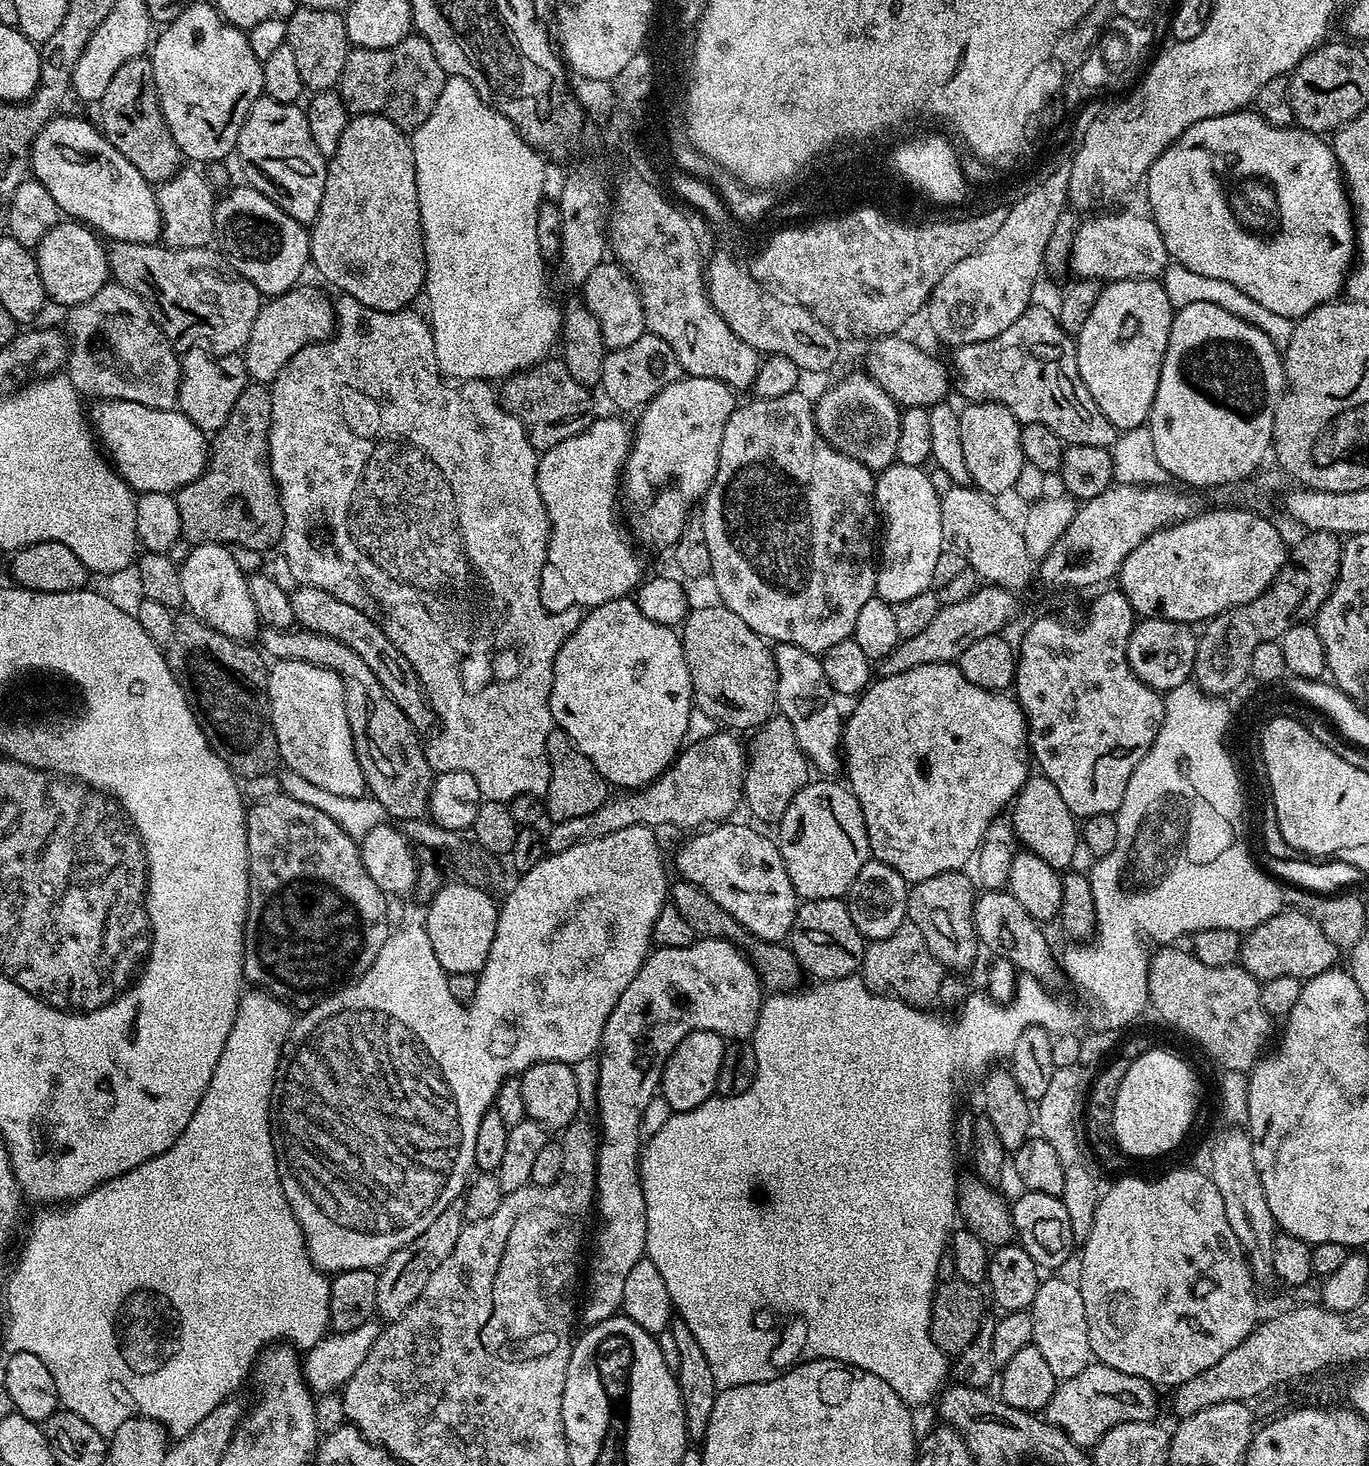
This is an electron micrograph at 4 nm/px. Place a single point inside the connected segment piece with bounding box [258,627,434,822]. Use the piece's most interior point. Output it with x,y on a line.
396,774

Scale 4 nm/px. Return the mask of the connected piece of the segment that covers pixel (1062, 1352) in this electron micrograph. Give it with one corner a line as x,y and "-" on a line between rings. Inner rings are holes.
1052,1274
1041,1279
1038,1294
1034,1294
1034,1302
1030,1315
1034,1322
1032,1343
1041,1352
1042,1358
1050,1366
1056,1381
1062,1381
1081,1374
1082,1370
1093,1363
1094,1357
1090,1346
1090,1334
1086,1326
1086,1302
1082,1302
1079,1283
1063,1280
1060,1274

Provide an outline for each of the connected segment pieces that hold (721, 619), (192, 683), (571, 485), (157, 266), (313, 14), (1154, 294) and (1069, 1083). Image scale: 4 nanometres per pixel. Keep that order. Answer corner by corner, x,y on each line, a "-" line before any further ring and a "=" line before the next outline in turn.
713,602
705,608
693,607
684,618
679,629
680,645
686,658
686,666
690,670
692,683
692,699
695,707
716,720
717,725
728,730
749,728
755,730
771,718
777,711
776,691
778,690
778,670
773,649
769,647
763,636
742,622
737,614
725,608
720,602
=
187,610
176,616
174,635
166,646
168,665
178,686
182,686
182,694
186,694
198,726
206,734
214,754
226,762
237,778
275,773
281,763
272,721
266,711
265,657
255,647
248,647
252,646
231,640
=
608,416
605,420
600,418
593,419
588,427
582,429
578,434
574,434
570,438
566,438
566,442
558,442
558,446
554,446
549,452
543,453
539,457
536,466
536,481
538,482
538,494
542,494
542,502
548,511
548,564
550,568
560,575
562,583
568,587
568,592
573,596
577,605
583,606
585,609
591,610
597,608
599,604
605,604
611,600
618,600
627,597
641,583
640,576
640,560
636,557
636,552
630,545
624,541
624,536
620,533
620,528
616,525
616,500
618,504
618,477
621,475
624,460
628,456
630,447
630,428
623,424
616,416
=
113,240
106,251
111,279
142,298
162,334
177,349
187,350
195,346
214,356
230,356
243,349
250,338
254,318
260,313
262,293
245,276
237,274
215,247
169,248
160,242
131,244
125,240
=
297,7
287,17
288,45
294,54
298,75
309,93
333,91
342,78
346,58
350,51
346,22
337,10
318,10
317,8
=
1159,279
1114,280
1100,289
1098,302
1086,318
1086,326
1075,337
1078,374
1098,402
1098,410
1118,430
1127,430
1147,421
1170,338
1174,305
1166,298
=
1062,1066
1053,1068
1050,1086
1046,1086
1046,1094
1035,1105
1034,1120
1038,1125
1039,1135
1058,1153
1062,1161
1062,1194
1060,1199
1066,1206
1066,1214
1070,1214
1070,1230
1078,1242
1083,1242
1094,1226
1094,1218
1102,1198
1108,1192
1110,1180
1100,1173
1096,1160
1092,1157
1094,1151
1085,1129
1082,1127
1082,1117
1086,1112
1086,1076
1080,1073
1077,1066

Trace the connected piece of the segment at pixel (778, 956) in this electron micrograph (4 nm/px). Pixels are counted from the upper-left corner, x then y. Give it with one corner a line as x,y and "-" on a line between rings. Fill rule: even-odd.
683,878
677,879
677,881
677,884
675,881
670,888
671,907
676,908
678,914
682,914
682,918
686,918
686,922
690,922
690,926
696,932
697,937
709,940
728,940
743,950
749,962
754,966
756,973
760,975
761,985
769,993
795,992
801,987
802,969
799,962
796,961
796,956
792,953
791,947
780,942
753,938
736,919
730,914
726,914
726,910
722,910
722,906
718,906
718,902
714,902
714,898
710,898
710,894
706,894
706,890
694,886
689,880

